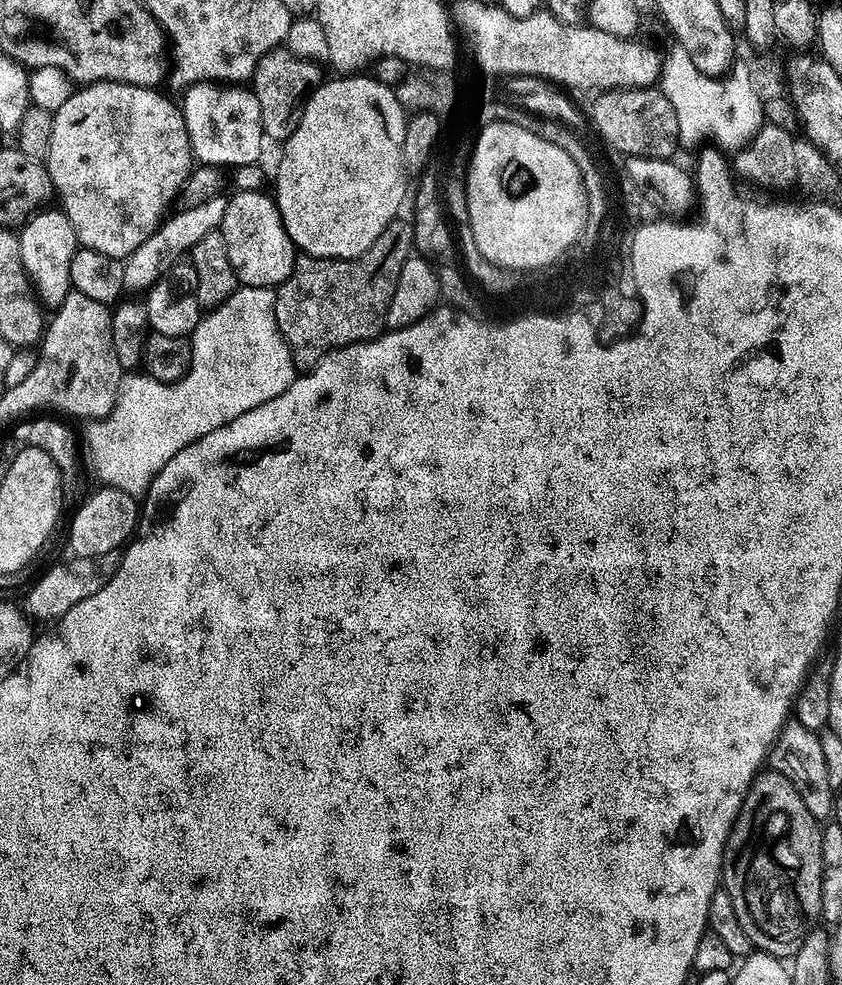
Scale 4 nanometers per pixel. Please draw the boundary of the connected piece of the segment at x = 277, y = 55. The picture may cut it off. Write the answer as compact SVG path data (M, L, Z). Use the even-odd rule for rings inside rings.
M287 46L267 52L256 67L250 81L250 90L255 94L260 111L260 127L263 135L277 142L290 138L296 129L296 119L306 97L322 82L321 65L305 56L295 56Z

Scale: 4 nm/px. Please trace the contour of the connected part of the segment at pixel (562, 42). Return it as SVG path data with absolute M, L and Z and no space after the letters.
M472 2L464 4L460 8L460 24L458 20L459 31L465 32L468 36L472 36L473 43L475 44L476 52L479 53L479 58L483 61L487 68L496 69L497 71L523 71L526 78L533 78L533 76L545 76L545 81L551 82L553 85L565 84L568 88L596 88L595 90L607 90L610 88L650 88L653 87L660 79L660 69L662 67L661 53L654 52L650 47L643 47L631 39L624 39L622 37L614 37L613 34L604 33L598 29L590 26L580 28L577 23L564 24L558 17L552 15L547 10L541 10L533 13L530 16L511 16L504 8L489 6L486 8L482 4Z

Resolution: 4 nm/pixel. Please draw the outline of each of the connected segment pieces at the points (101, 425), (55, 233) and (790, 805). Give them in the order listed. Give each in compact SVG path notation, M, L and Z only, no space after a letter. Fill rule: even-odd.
M237 287L226 302L201 315L190 337L192 364L181 380L163 384L147 374L128 374L121 379L120 393L111 415L87 425L88 452L92 455L92 468L101 485L118 488L137 498L143 497L162 466L166 466L178 450L186 450L190 442L198 442L198 438L210 434L210 430L218 430L234 422L234 418L242 418L246 410L254 410L254 406L262 406L278 398L278 394L294 383L298 373L278 330L275 305L276 293L273 289Z
M59 207L47 208L33 212L24 221L18 235L24 269L28 271L37 295L45 305L59 306L72 288L70 258L74 258L78 245L74 226L70 226L70 218L66 218L66 214Z
M771 770L765 771L756 777L740 817L728 835L722 873L723 891L730 894L738 922L742 922L742 930L746 930L746 938L750 938L753 949L781 958L794 957L805 938L821 923L823 882L821 821L810 814L802 794L798 794L790 778Z

